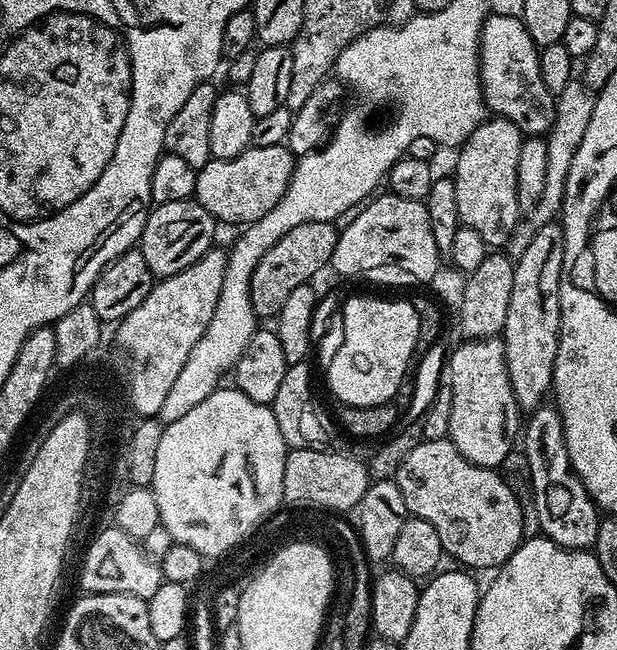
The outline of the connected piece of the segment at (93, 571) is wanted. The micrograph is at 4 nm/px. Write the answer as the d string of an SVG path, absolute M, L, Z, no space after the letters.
M117 526L104 528L88 544L84 565L80 568L80 592L98 594L134 594L143 600L154 598L158 586L165 583L160 565L148 555L131 534Z

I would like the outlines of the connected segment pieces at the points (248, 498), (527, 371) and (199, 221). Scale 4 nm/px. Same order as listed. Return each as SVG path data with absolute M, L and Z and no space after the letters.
M221 386L206 398L206 402L198 402L194 410L190 410L183 418L178 418L178 422L170 422L164 425L162 442L158 442L158 454L154 454L154 478L150 489L158 506L160 515L160 525L172 535L175 543L182 546L190 546L190 550L198 550L198 554L204 557L210 554L220 554L220 548L227 548L233 551L244 539L248 540L252 536L250 529L264 513L275 513L276 507L284 504L284 491L282 490L282 470L286 470L286 458L290 449L282 438L282 430L278 430L278 421L275 420L271 407L266 404L254 402L254 398L246 398L234 386Z
M560 222L543 224L533 231L530 246L515 257L514 290L510 294L510 306L506 306L506 322L502 339L506 354L506 370L510 374L510 386L518 406L528 414L541 407L549 399L554 374L554 358L558 354L560 337L560 283L562 282L562 258L564 257L564 225Z
M195 199L182 202L166 202L155 205L146 218L146 226L142 230L138 247L146 258L146 266L150 266L153 277L163 278L173 276L186 266L198 262L202 254L206 254L214 247L212 240L218 229L217 220L211 216Z

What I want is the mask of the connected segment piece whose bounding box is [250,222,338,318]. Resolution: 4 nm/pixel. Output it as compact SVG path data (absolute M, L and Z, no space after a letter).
M302 222L294 226L294 230L282 234L282 238L278 238L278 242L266 250L258 266L254 266L254 274L250 278L250 302L257 317L275 317L291 292L309 283L313 279L311 276L318 275L323 268L331 265L337 235L335 223Z

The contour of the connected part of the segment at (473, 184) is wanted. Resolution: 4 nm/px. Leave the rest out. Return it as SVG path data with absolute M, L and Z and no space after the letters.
M488 118L473 132L467 133L464 143L458 148L460 157L456 160L454 194L458 197L460 223L463 227L475 230L482 237L482 242L486 242L492 250L503 249L521 223L522 213L518 206L518 150L521 139L521 130L514 126L514 122Z

